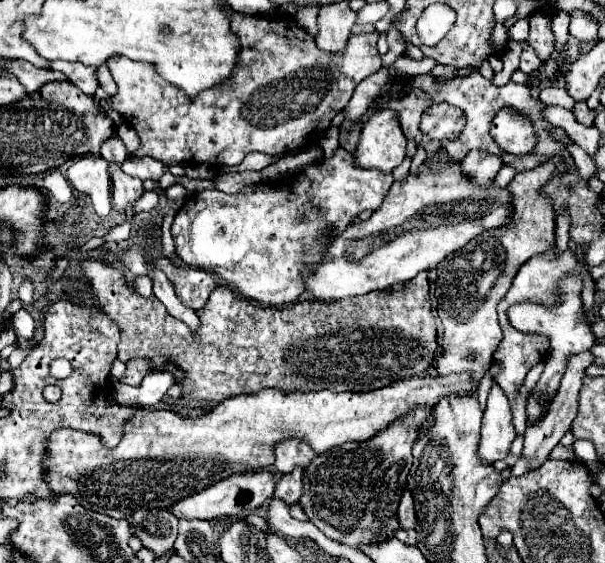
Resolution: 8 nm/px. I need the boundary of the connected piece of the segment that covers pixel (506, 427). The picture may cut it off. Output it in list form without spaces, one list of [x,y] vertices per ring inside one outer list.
[[[494,382],[482,418],[482,438],[478,444],[478,458],[484,464],[494,464],[496,460],[506,458],[514,438],[516,432],[512,426],[510,402],[502,392],[502,388],[498,386],[498,382]]]

